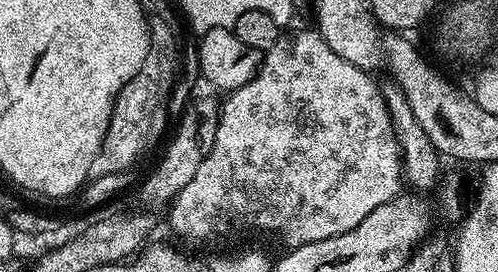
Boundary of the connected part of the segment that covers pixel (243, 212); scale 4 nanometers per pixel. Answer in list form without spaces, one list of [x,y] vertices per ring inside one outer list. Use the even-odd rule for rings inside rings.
[[[295,31],[292,35],[280,34],[279,40],[262,56],[259,72],[241,89],[230,92],[227,99],[219,107],[219,119],[216,125],[216,136],[213,137],[212,148],[201,161],[200,168],[194,174],[181,193],[175,196],[170,204],[171,227],[183,239],[191,243],[207,243],[218,235],[227,235],[230,231],[264,231],[267,235],[276,235],[288,248],[299,247],[303,243],[325,241],[329,237],[337,237],[341,233],[349,233],[353,225],[361,225],[377,205],[385,205],[400,194],[404,182],[403,159],[400,155],[398,137],[394,135],[393,121],[390,120],[389,109],[385,97],[380,91],[380,84],[371,80],[368,72],[357,65],[349,65],[345,57],[337,57],[329,45],[319,36],[318,31]]]

